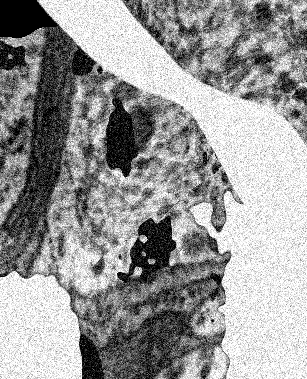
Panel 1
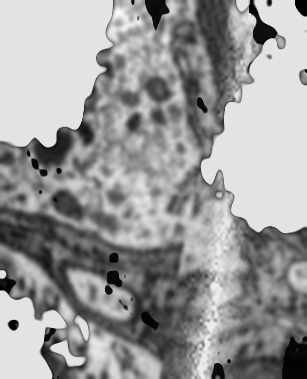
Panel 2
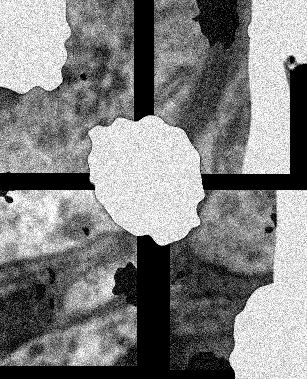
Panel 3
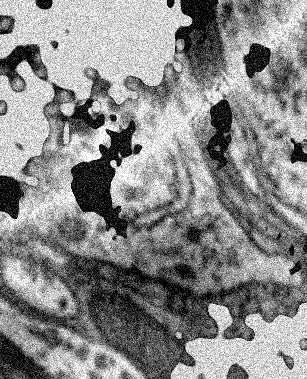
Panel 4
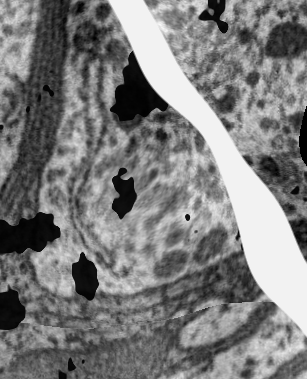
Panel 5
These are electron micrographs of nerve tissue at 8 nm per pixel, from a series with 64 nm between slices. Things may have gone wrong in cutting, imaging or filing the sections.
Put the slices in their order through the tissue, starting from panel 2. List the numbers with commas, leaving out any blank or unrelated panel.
2, 5, 1, 3, 4

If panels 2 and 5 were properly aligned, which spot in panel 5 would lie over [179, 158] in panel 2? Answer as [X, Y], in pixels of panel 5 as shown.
[99, 205]

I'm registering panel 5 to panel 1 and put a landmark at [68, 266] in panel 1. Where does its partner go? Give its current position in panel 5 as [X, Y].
[62, 253]

